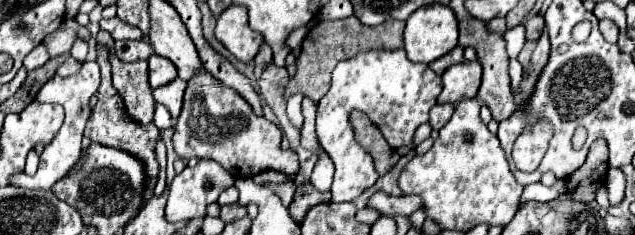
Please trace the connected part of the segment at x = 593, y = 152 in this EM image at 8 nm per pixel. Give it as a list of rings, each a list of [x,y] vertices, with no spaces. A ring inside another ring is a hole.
[[[595,140],[589,148],[585,164],[575,172],[573,176],[567,178],[567,186],[571,194],[577,196],[577,200],[591,202],[595,200],[597,190],[605,184],[605,174],[607,174],[607,142],[605,140]]]

